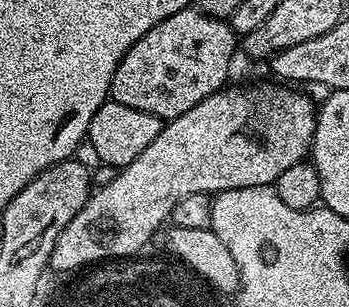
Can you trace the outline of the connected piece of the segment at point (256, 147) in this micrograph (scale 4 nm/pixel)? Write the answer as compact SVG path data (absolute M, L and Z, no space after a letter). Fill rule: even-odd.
M286 83L273 84L250 85L247 89L223 87L196 103L192 111L169 118L160 135L156 135L156 139L152 139L152 143L148 143L132 163L120 169L116 180L108 183L108 187L94 189L84 207L76 211L72 223L60 231L60 239L56 239L50 256L50 269L65 275L91 263L129 259L141 254L145 250L142 248L153 239L154 232L162 224L167 224L172 207L176 207L184 195L217 195L229 189L273 185L281 173L292 167L292 163L307 160L318 118L316 101L301 93L301 88Z

